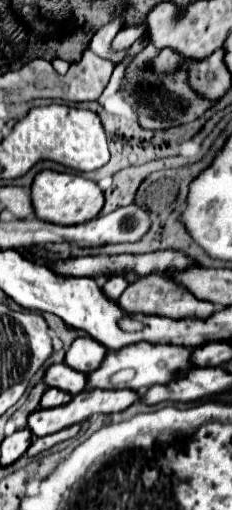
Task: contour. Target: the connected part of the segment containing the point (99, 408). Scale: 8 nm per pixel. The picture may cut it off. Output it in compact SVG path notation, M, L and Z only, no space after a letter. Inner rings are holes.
M85 390L79 396L73 396L69 404L49 408L49 410L37 410L29 416L29 428L35 436L55 434L67 426L79 424L87 420L93 414L115 414L123 412L135 402L139 402L141 396L135 390Z

